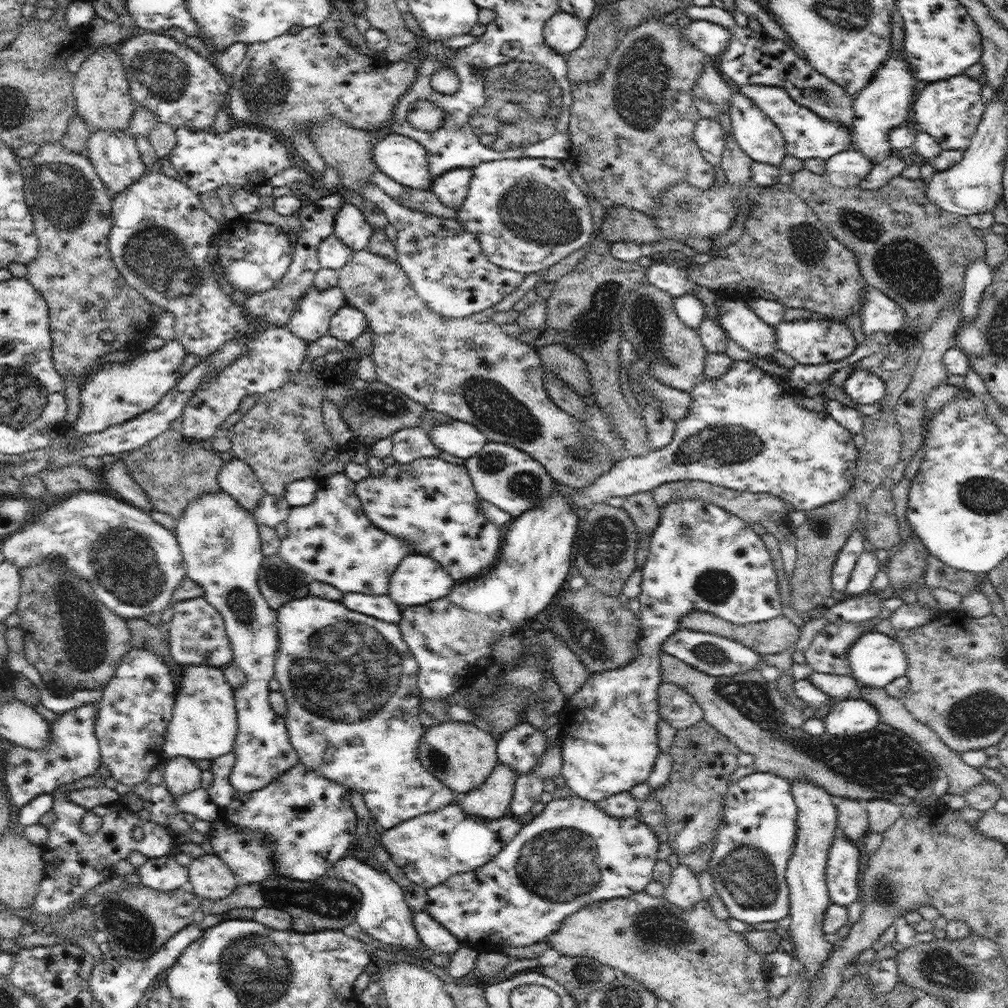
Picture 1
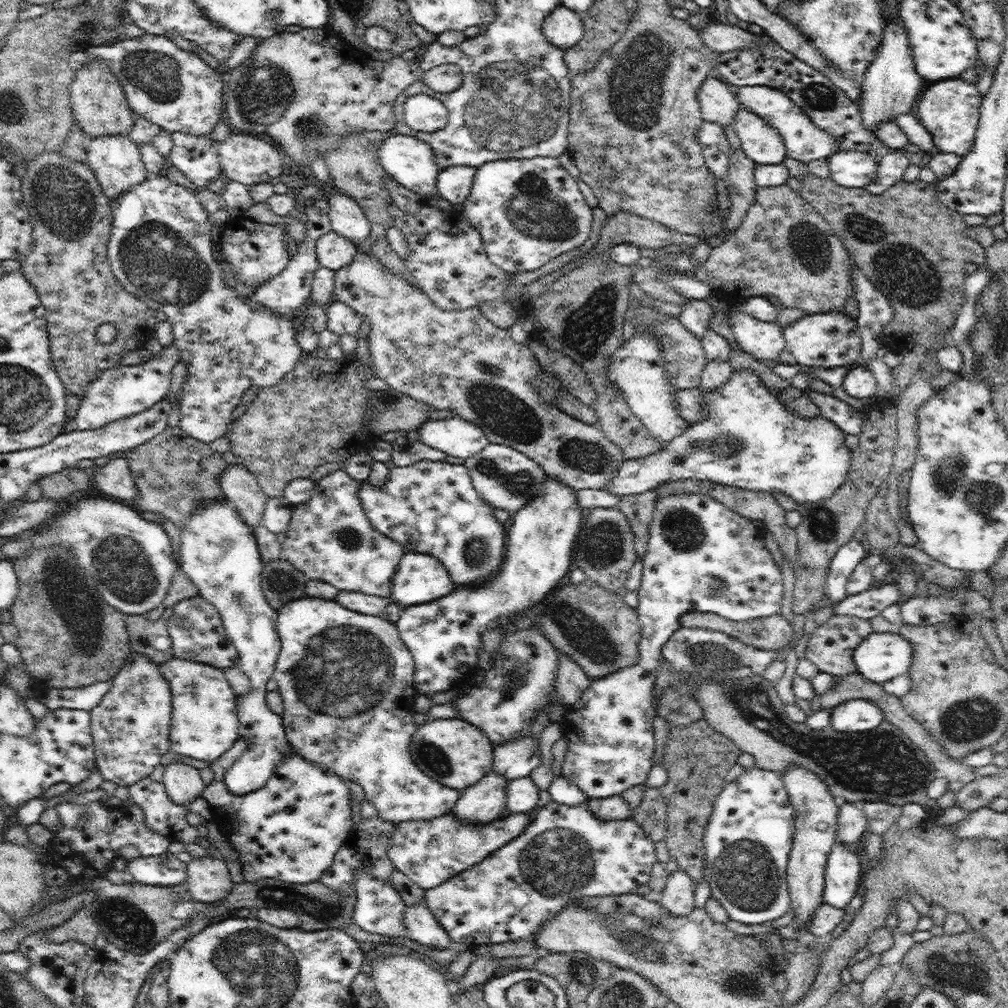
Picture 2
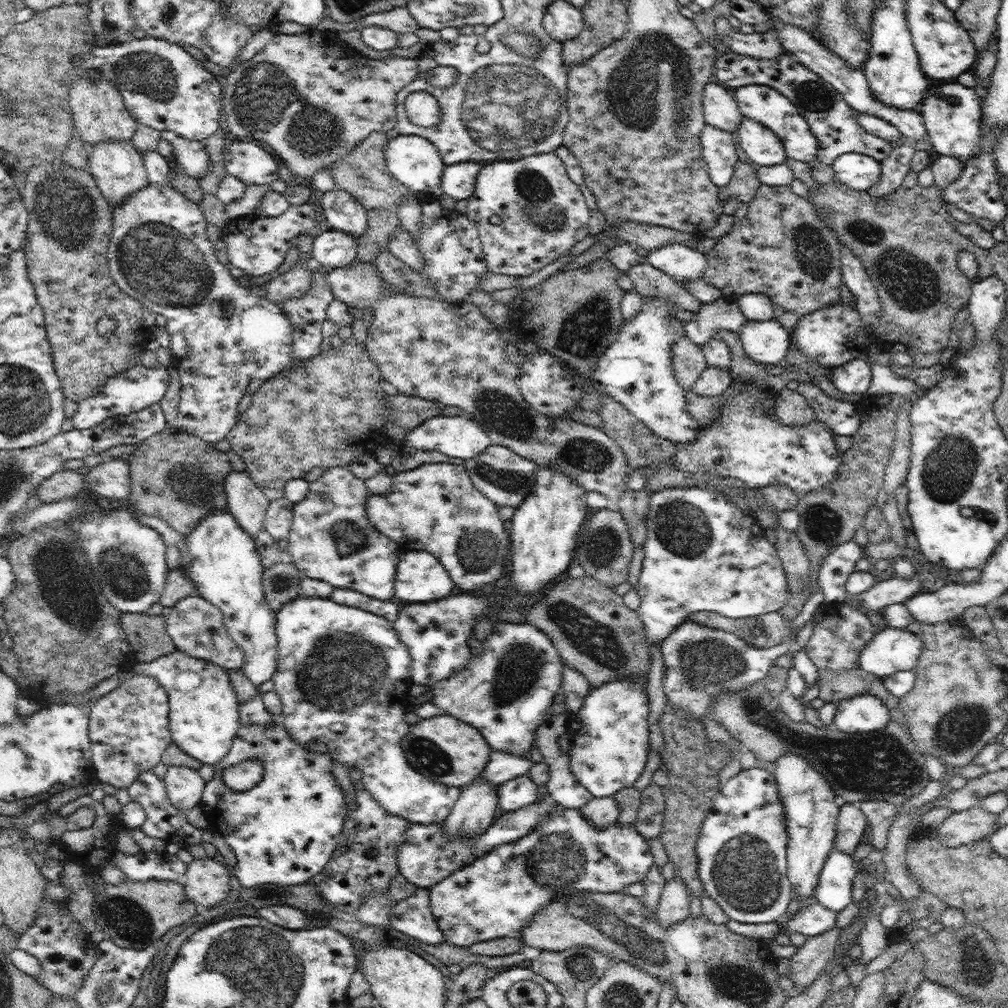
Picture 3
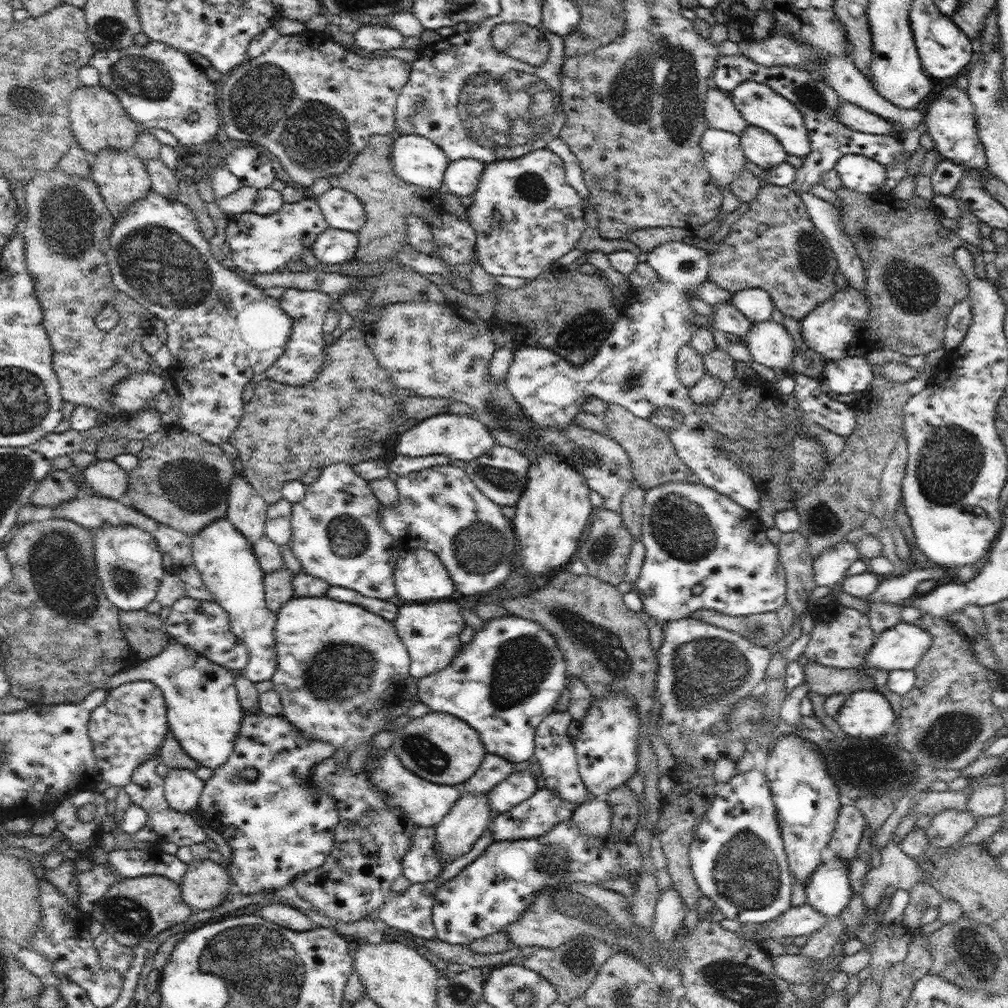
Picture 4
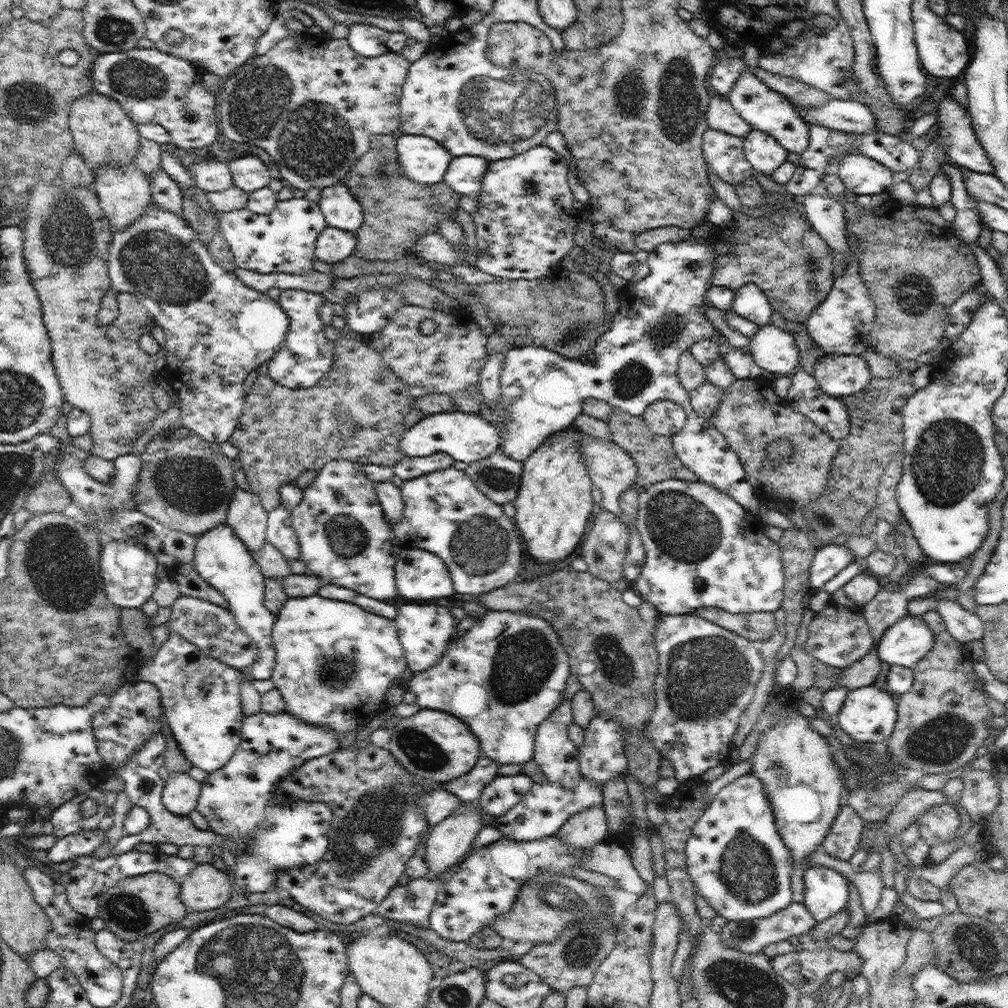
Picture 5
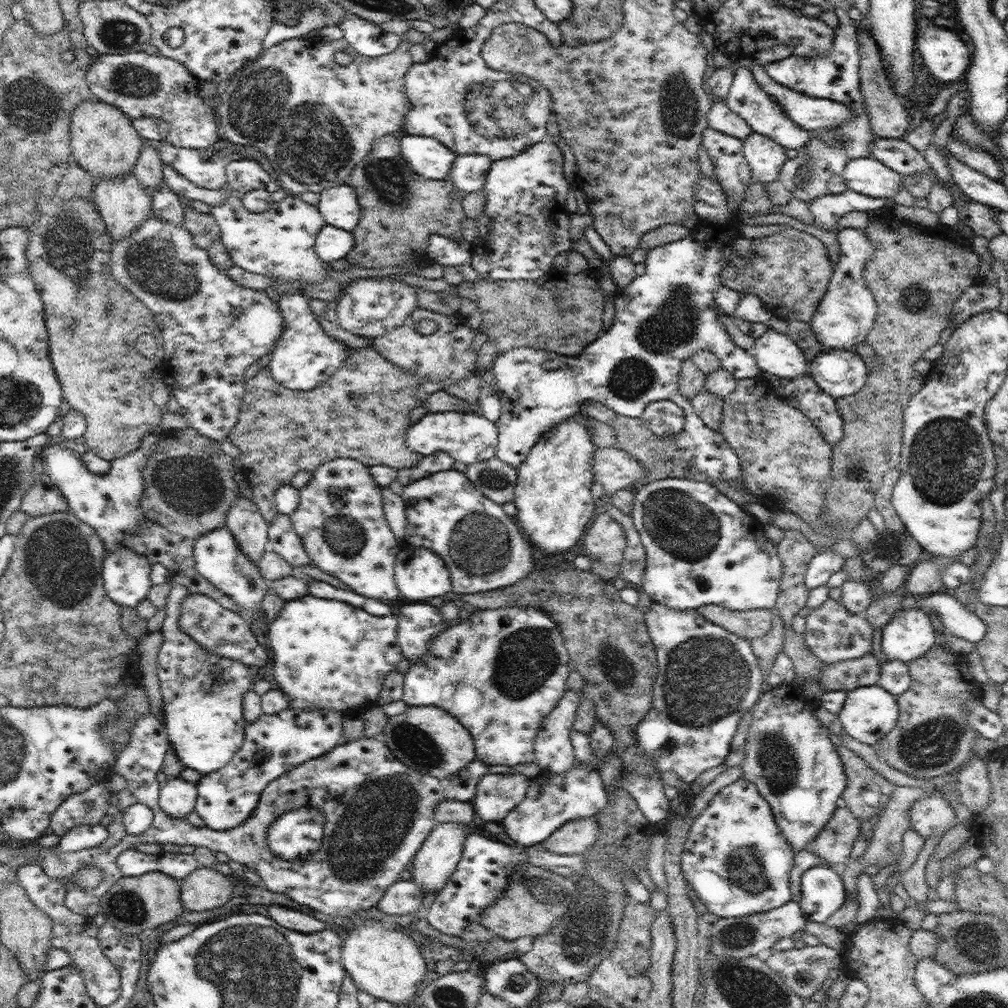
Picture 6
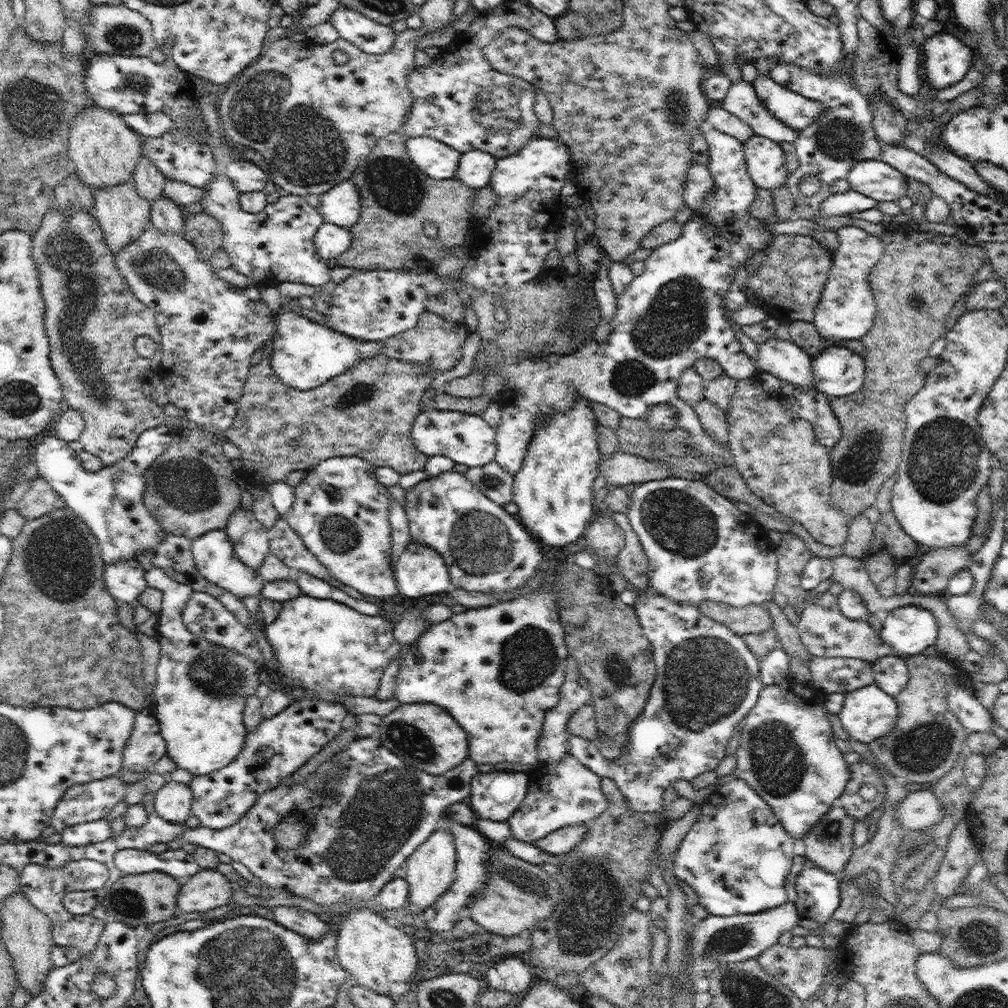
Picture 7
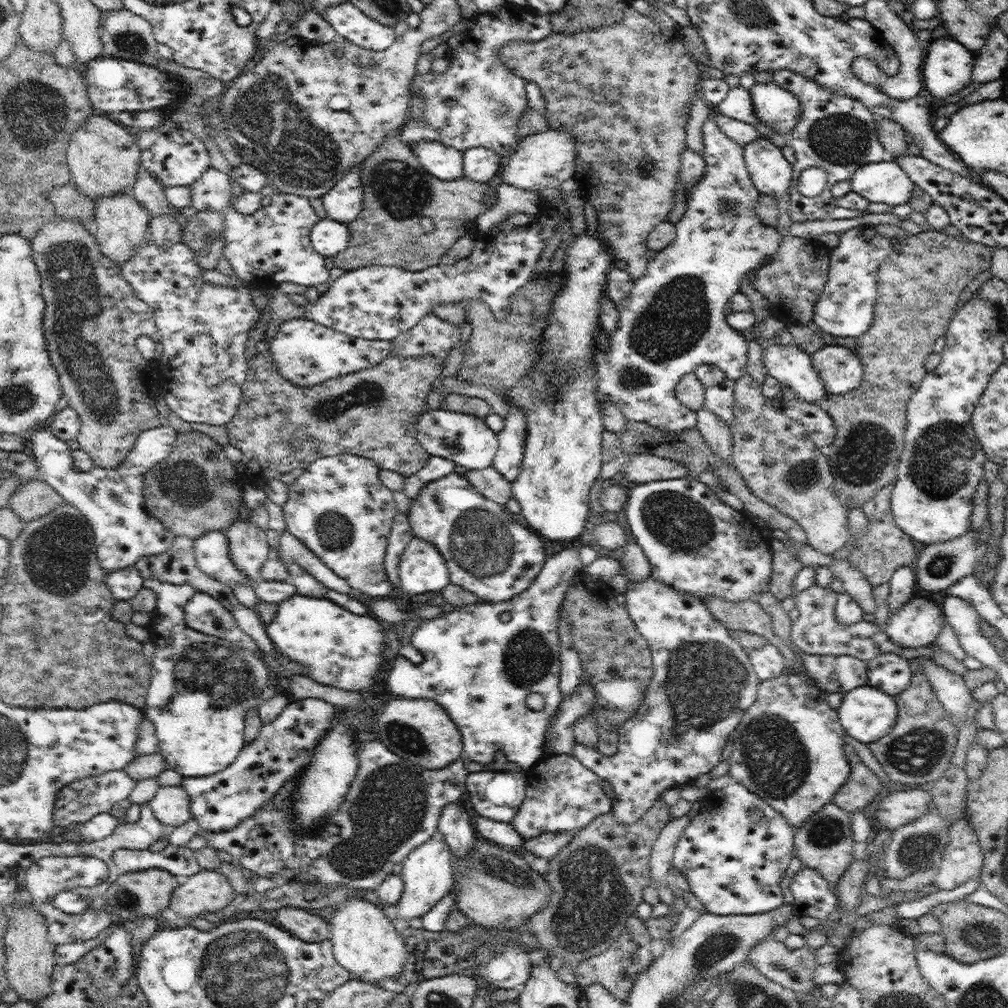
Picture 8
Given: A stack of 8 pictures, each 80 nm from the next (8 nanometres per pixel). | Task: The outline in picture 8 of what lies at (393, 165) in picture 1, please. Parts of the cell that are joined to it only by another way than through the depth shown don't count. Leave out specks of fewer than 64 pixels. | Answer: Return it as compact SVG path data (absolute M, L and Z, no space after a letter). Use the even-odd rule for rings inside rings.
M420 141L412 148L417 161L440 180L456 180L463 176L463 152L436 141Z

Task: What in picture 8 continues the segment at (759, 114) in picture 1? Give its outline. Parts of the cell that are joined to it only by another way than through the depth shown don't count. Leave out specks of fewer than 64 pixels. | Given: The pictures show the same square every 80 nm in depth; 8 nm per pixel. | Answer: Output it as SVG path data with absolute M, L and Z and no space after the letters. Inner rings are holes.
M761 136L743 146L743 157L752 182L762 195L768 195L777 200L789 193L793 165L787 161L780 147L775 146L768 138Z

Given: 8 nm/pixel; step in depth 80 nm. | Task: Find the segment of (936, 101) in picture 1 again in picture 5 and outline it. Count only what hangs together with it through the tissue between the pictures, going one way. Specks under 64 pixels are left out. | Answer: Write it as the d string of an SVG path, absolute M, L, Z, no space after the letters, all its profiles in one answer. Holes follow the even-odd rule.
M949 92L937 105L936 126L944 152L956 165L982 174L993 174L993 166L972 128L971 116Z

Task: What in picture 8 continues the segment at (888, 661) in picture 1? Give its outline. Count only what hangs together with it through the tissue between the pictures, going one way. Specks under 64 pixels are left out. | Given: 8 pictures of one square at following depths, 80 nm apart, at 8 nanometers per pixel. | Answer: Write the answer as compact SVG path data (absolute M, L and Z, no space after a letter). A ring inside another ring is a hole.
M913 597L896 614L889 614L885 633L905 648L926 646L937 640L943 630L944 612L931 598Z

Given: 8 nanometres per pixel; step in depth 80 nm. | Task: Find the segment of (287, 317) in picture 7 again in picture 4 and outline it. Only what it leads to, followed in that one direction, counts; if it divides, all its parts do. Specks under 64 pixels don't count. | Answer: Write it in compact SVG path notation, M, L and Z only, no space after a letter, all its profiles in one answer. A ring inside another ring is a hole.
M287 288L279 301L284 312L292 318L292 333L288 343L286 343L284 355L272 364L265 373L270 380L288 384L288 386L304 386L304 384L315 379L320 374L320 370L324 368L322 364L324 364L324 358L326 358L327 345L324 342L322 326L326 312L331 308L333 300L329 294L318 289Z

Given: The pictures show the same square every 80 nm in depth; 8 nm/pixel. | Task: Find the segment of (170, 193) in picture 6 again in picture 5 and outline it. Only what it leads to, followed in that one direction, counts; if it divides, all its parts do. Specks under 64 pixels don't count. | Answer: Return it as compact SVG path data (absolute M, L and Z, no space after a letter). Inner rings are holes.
M160 166L151 176L151 196L154 203L164 210L182 214L184 190Z

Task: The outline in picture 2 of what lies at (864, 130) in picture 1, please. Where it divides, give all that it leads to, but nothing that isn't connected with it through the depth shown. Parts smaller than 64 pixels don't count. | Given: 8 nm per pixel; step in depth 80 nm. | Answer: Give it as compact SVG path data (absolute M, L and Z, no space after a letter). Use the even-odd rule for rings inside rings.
M899 13L885 18L887 24L884 36L876 58L867 68L865 78L862 80L861 99L857 104L862 117L862 125L866 131L874 134L878 123L890 121L893 116L915 112L915 106L925 90L927 84L922 86L923 79L915 69L912 53L909 45L906 26L902 22Z

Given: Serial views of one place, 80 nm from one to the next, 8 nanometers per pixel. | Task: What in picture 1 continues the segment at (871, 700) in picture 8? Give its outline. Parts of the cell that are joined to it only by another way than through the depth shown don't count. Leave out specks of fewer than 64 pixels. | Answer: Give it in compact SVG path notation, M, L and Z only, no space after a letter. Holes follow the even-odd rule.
M862 698L837 701L823 721L825 732L834 736L863 733L876 728L880 722L876 707Z

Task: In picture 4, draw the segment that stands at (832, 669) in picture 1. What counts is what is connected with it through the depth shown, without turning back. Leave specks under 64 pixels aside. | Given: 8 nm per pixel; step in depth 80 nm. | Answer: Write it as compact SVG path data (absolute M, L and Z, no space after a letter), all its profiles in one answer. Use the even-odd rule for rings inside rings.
M822 608L814 612L814 620L815 626L804 653L808 660L844 669L859 668L865 664L865 656L875 641L867 615L854 608L837 611Z

